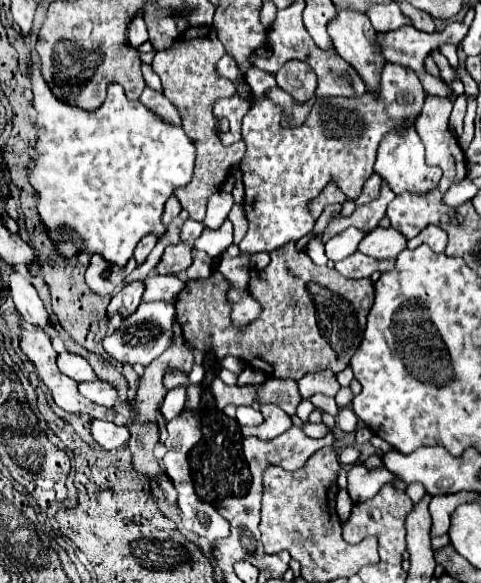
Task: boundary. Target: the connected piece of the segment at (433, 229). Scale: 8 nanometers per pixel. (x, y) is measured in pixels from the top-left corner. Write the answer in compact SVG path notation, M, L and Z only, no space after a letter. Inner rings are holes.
M428 225L426 229L422 229L414 239L408 241L408 249L414 249L418 245L430 245L436 253L442 253L444 247L446 247L446 231L438 225Z

